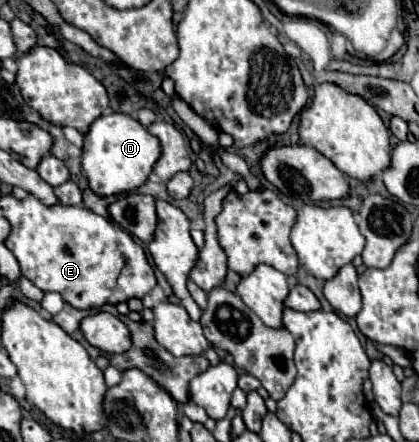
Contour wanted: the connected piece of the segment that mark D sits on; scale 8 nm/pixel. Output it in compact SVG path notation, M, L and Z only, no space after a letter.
M112 112L108 116L96 118L90 130L84 134L82 172L96 196L118 196L136 190L146 182L154 162L158 160L158 154L158 138L154 138L138 120L120 112Z

